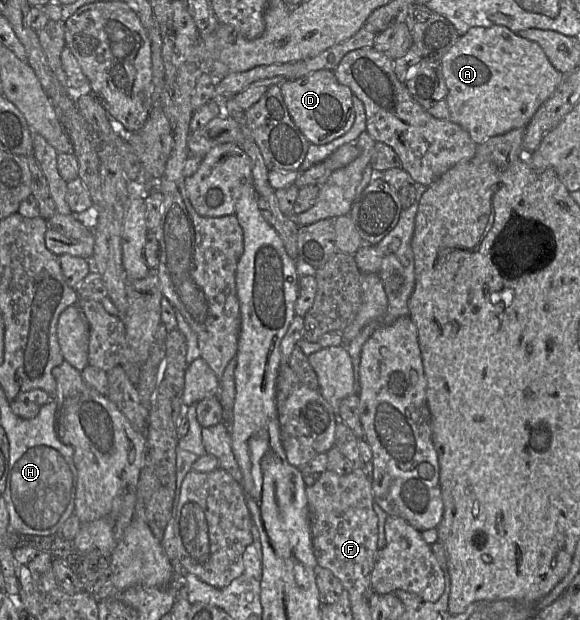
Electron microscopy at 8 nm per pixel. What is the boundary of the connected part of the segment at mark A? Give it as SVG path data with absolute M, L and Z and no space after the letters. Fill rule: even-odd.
M472 27L439 60L448 88L445 101L449 120L466 130L477 145L488 138L526 127L538 108L554 93L563 74L550 63L542 48L507 27Z

